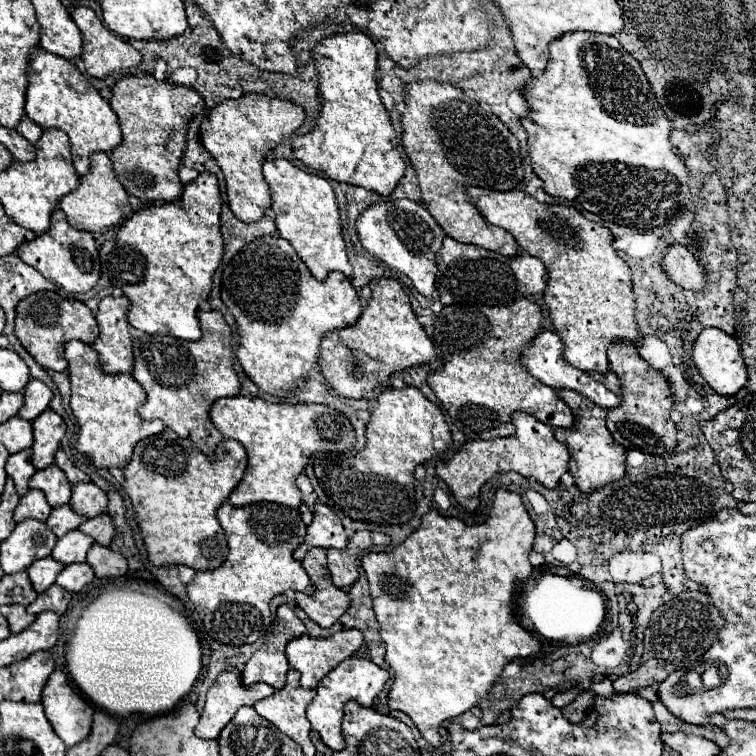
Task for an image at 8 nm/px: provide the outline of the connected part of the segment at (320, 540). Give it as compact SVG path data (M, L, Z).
M316 502L314 518L306 526L304 542L294 550L294 558L302 560L302 556L308 552L308 548L314 548L314 546L320 546L324 550L328 550L328 548L344 550L346 544L348 544L348 536L344 532L340 518L332 512L332 508L328 508L322 502Z

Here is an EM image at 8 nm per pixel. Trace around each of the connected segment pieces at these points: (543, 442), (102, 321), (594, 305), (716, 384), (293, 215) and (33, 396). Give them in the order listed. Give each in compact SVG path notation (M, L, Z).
M514 412L512 414L512 424L516 432L508 438L494 438L494 440L472 440L466 442L454 452L450 460L440 460L436 464L438 476L448 484L452 490L454 498L466 508L466 510L476 510L480 500L480 488L486 480L490 480L498 472L514 470L526 478L534 478L536 482L544 484L546 488L556 488L560 482L560 476L568 472L568 448L560 444L554 438L554 432L550 426L542 424L530 414L524 412Z
M124 296L102 298L96 312L100 334L92 348L100 356L102 370L110 374L130 374L132 370L132 338L124 312L128 312L128 300Z
M470 186L466 188L466 194L472 198L472 204L480 210L480 214L494 226L500 226L508 230L522 252L540 258L548 272L548 282L544 290L544 304L550 312L552 328L560 336L564 350L562 356L568 364L584 370L584 372L608 372L608 358L606 348L616 338L622 342L636 342L640 338L640 332L636 328L634 320L634 292L632 292L632 272L628 264L616 254L612 248L612 234L608 228L586 220L574 206L564 204L542 204L530 194L524 194L522 190L488 190Z
M704 328L698 338L692 344L692 360L700 372L700 376L708 382L708 386L722 396L734 396L744 384L746 384L746 366L740 356L740 346L734 340L734 336L716 330L716 328Z
M286 158L266 160L262 164L262 174L270 186L270 194L272 194L270 208L274 212L276 230L282 238L286 238L294 246L296 254L302 258L302 262L312 272L312 276L316 280L324 280L324 276L332 270L350 276L352 266L348 262L346 246L342 240L340 212L334 190L328 184L328 180L318 174L300 170Z
M30 380L28 386L24 388L24 406L18 412L18 416L32 422L36 416L40 416L48 408L50 400L52 400L50 388L40 380Z

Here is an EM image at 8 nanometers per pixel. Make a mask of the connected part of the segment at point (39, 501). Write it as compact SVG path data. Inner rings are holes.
M30 490L24 498L20 498L20 504L16 506L16 512L14 512L14 522L22 522L26 518L34 518L34 520L46 522L50 512L52 512L52 508L44 500L42 492Z

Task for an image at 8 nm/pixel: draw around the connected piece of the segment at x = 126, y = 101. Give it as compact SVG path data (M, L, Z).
M132 74L114 82L108 102L122 130L122 142L112 150L110 160L126 192L142 202L178 200L182 192L178 166L182 162L188 120L204 110L200 94L192 88L170 84L168 80L158 82L152 74Z

